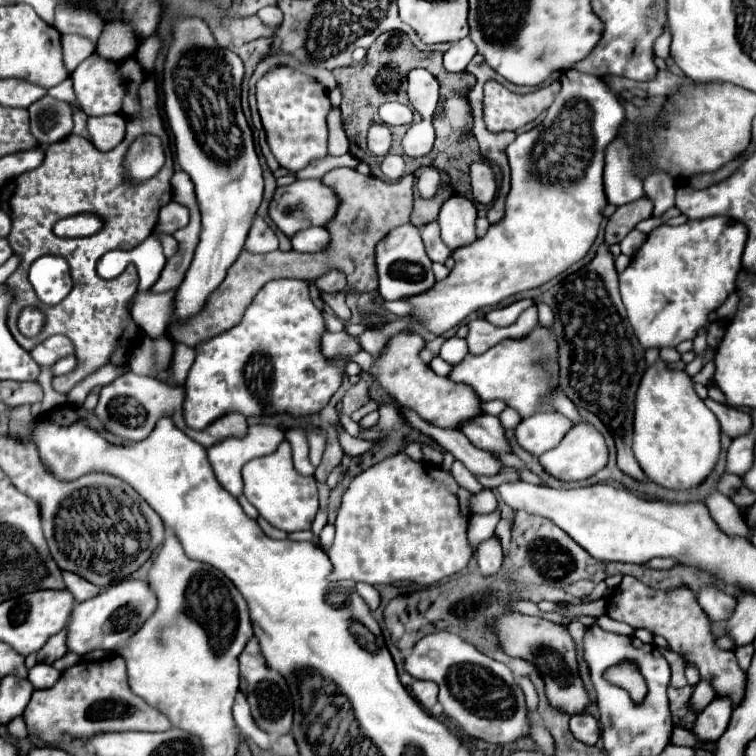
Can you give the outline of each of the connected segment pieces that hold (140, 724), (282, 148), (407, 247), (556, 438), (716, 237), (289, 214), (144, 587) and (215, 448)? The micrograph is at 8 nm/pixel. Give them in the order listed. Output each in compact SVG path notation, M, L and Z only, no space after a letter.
M119 655L101 661L81 661L65 669L57 685L35 691L25 713L27 727L39 735L47 745L59 741L77 741L101 731L165 731L171 727L169 719L131 693L127 683L127 665Z
M291 67L269 69L257 81L257 107L267 133L271 153L291 173L301 171L309 161L327 155L327 113L331 101L327 89L315 77Z
M411 223L395 227L387 237L383 237L377 245L377 269L379 269L379 293L385 301L397 301L405 297L415 297L417 293L425 293L435 285L435 277L431 271L431 261L425 253L419 229Z
M537 413L515 427L515 439L525 451L539 457L559 445L569 427L571 421L561 413Z
M727 217L687 221L679 227L661 225L649 233L645 245L633 255L629 267L619 275L619 287L623 303L627 307L627 317L645 349L677 347L681 341L693 339L703 327L709 325L709 315L717 311L723 301L735 291L745 239L745 225L739 225Z
M297 179L287 187L275 189L275 195L269 203L269 217L287 237L293 237L297 231L305 227L313 225L325 227L325 223L335 215L335 209L337 209L337 197L329 187L325 187L317 179Z
M145 579L117 581L117 585L109 585L99 595L77 603L67 625L67 647L79 655L87 655L95 649L115 649L119 643L129 641L129 637L137 633L137 629L149 619L155 609L157 599L153 597L153 589L149 589L149 583Z
M257 423L257 425L249 425L249 433L245 433L245 437L229 437L225 441L219 441L217 445L211 445L207 449L207 455L209 455L209 463L215 471L215 477L217 481L223 485L225 491L229 491L233 497L239 497L243 493L243 479L241 479L241 469L247 461L255 459L255 457L263 457L263 455L269 455L273 453L279 443L285 439L285 433L277 427L271 427L271 425L263 425L263 423Z

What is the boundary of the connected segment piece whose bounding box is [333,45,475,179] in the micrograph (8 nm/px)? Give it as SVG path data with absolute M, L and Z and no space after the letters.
M371 45L367 51L367 57L361 63L351 65L347 69L333 71L337 83L341 85L341 91L343 91L341 115L343 115L343 129L351 143L349 153L353 157L357 157L359 161L365 161L371 167L371 173L379 179L385 179L385 175L379 169L381 157L375 157L367 149L367 129L371 127L371 123L375 123L375 111L379 109L379 105L383 105L387 101L399 101L399 103L407 105L407 91L405 91L403 79L407 79L407 73L415 67L425 67L427 71L431 71L437 77L437 81L441 85L443 103L447 101L449 95L461 95L461 93L463 93L463 101L467 101L467 95L469 95L471 87L475 85L475 77L467 71L465 73L449 73L443 67L443 53L439 53L439 51L425 53L425 51L419 51L415 45Z

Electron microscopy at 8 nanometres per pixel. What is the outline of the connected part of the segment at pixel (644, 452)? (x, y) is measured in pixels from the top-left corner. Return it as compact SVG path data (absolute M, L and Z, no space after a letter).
M665 361L647 369L635 397L633 453L653 483L687 491L695 489L715 469L721 455L721 427L693 389L693 379L683 371L669 371Z

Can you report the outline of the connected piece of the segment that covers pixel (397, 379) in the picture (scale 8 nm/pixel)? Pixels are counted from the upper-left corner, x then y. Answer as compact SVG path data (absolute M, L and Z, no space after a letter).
M399 331L387 341L387 345L383 347L379 357L373 357L367 351L357 351L353 355L341 355L341 359L357 363L363 369L363 373L373 375L373 379L377 383L381 383L381 387L393 399L397 399L397 403L401 407L417 411L425 421L429 421L429 423L433 423L437 427L457 429L457 425L461 421L471 419L471 417L481 413L481 409L479 409L481 401L467 385L453 383L453 381L449 381L445 377L437 377L433 373L433 369L429 365L425 365L421 361L421 357L419 357L419 351L423 349L423 345L425 345L425 341L423 341L423 337L419 333Z

